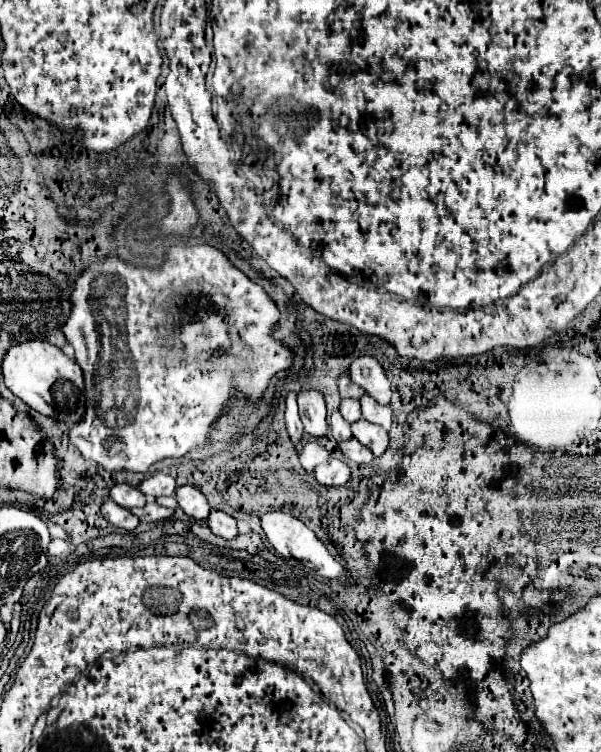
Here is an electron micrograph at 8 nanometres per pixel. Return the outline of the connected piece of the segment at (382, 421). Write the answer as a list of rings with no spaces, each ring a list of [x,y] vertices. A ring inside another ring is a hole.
[[[369,393],[361,397],[361,411],[363,411],[363,419],[369,419],[371,423],[379,423],[387,431],[391,429],[391,407],[381,405]]]

